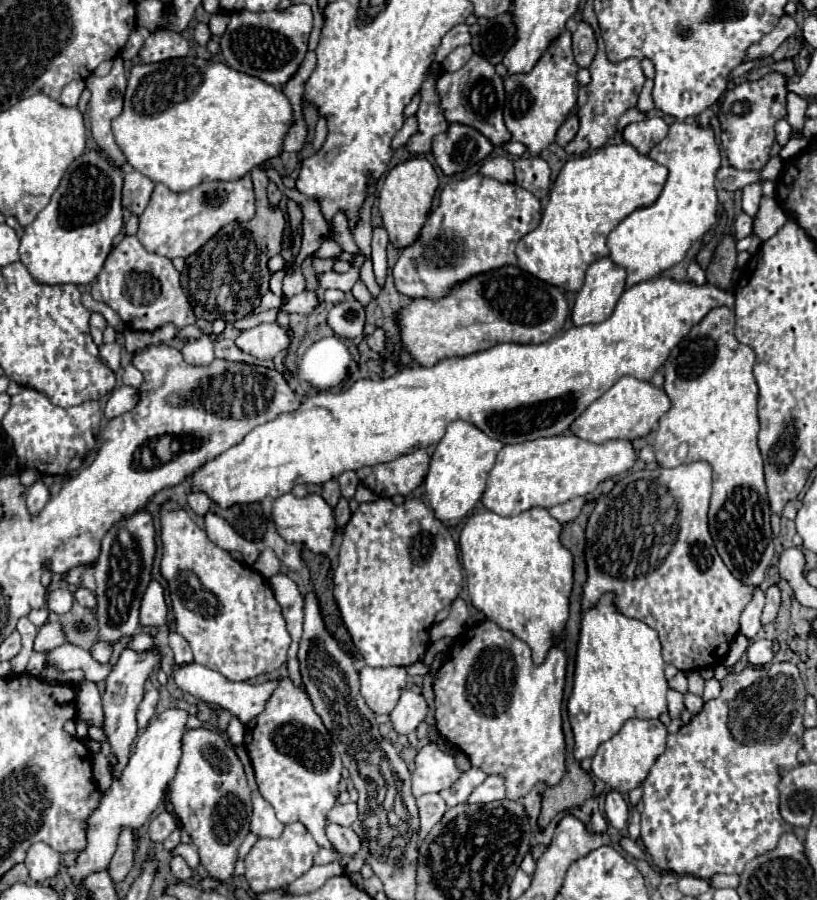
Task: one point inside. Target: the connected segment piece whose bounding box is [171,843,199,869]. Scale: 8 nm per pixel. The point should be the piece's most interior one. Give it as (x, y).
(189, 852)

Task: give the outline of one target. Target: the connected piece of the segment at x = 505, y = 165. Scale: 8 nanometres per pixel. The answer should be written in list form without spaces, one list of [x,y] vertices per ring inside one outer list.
[[[489,157],[479,169],[479,173],[491,179],[497,179],[497,181],[509,181],[509,183],[515,181],[513,163],[509,157]]]

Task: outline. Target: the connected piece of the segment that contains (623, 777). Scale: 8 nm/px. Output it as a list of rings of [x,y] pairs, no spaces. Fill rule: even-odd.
[[[629,719],[617,735],[599,745],[591,763],[591,771],[595,777],[609,783],[613,789],[627,793],[647,777],[655,759],[665,751],[665,739],[667,727],[659,719]]]

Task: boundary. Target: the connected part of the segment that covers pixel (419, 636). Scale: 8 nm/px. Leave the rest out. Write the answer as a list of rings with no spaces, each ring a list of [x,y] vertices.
[[[379,499],[375,503],[361,503],[347,523],[333,585],[343,623],[365,663],[369,667],[409,667],[425,657],[435,615],[459,595],[463,569],[449,529],[431,509],[419,499],[405,499],[403,505],[393,505],[391,499]]]

